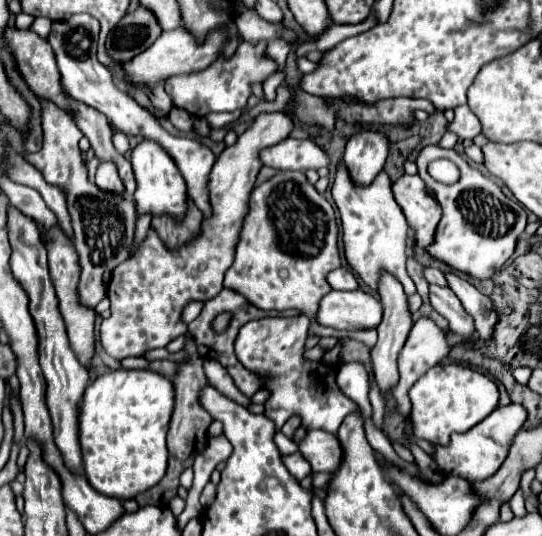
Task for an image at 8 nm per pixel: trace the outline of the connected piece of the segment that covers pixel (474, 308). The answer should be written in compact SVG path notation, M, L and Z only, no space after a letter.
M444 274L444 276L452 292L460 298L464 310L474 318L476 334L488 340L490 332L494 330L494 324L498 322L498 314L492 310L492 304L486 300L486 296L482 296L482 292L478 292L470 282L462 280L460 276L456 274Z

